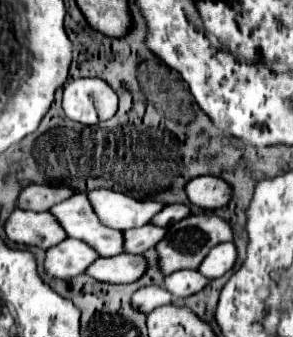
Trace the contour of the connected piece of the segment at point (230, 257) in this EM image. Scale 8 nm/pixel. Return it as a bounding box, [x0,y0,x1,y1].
[198,243,236,279]

